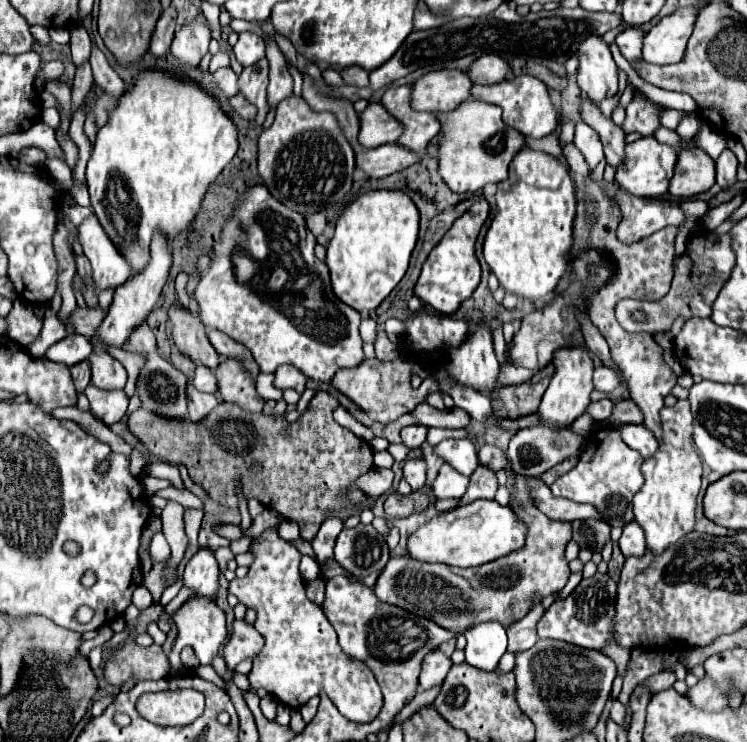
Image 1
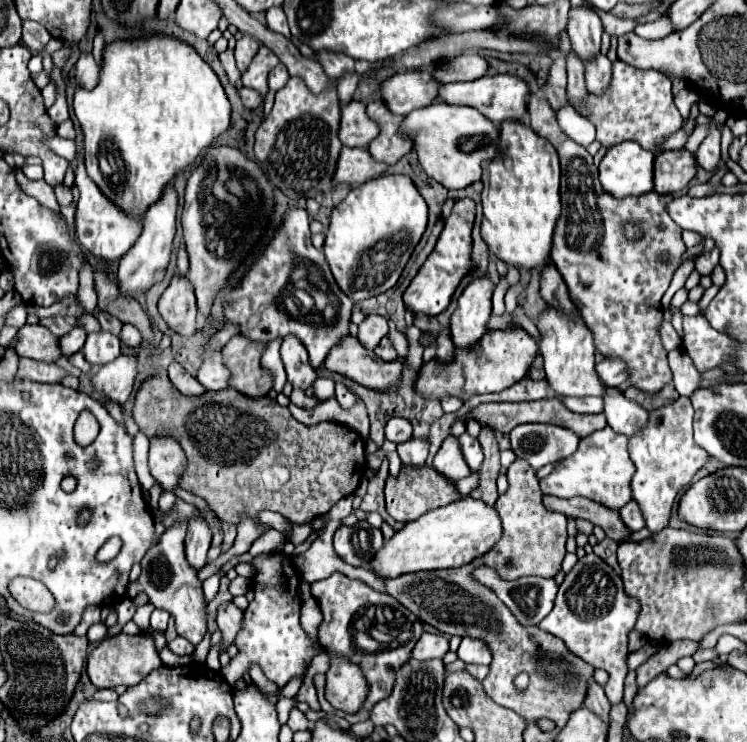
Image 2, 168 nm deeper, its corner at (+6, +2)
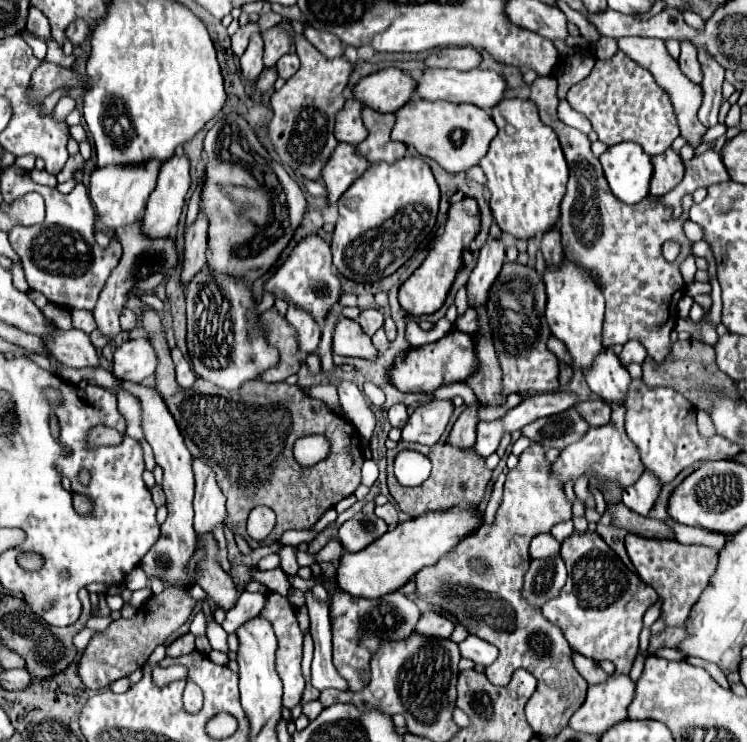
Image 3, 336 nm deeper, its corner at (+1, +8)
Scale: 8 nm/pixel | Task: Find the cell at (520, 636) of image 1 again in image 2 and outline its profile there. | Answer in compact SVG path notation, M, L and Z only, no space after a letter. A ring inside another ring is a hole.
M476 568L474 578L480 578L482 584L494 588L498 598L510 608L522 626L538 626L538 622L552 610L558 592L558 586L552 578L526 576L506 582L490 568Z

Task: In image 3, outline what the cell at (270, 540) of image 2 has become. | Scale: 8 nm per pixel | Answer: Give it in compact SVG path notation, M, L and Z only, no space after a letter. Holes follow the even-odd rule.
M289 530L289 532L285 532L283 536L281 536L281 544L289 544L289 546L299 546L299 544L303 544L303 542L311 542L313 538L317 536L317 532L315 530Z

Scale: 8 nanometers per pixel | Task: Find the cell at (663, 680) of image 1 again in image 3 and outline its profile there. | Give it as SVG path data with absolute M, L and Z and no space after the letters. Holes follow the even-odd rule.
M687 658L687 662L689 662L689 664L693 664L693 666L701 666L701 668L705 668L705 670L711 674L711 678L713 678L715 682L719 682L723 688L729 688L727 676L723 676L723 674L721 674L721 670L719 670L715 664L705 662L705 660L699 660L699 658Z

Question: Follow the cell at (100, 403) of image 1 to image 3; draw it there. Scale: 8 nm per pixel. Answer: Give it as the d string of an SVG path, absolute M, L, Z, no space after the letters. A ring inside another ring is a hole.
M133 338L123 342L115 350L113 358L113 374L125 382L143 382L145 378L155 374L157 368L157 352L151 346L149 338Z

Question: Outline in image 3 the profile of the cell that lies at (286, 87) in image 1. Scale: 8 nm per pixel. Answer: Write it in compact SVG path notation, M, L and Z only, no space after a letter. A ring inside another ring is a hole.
M287 54L287 56L281 56L279 62L277 62L277 70L279 70L279 76L281 78L291 78L297 70L299 70L299 56L297 54Z

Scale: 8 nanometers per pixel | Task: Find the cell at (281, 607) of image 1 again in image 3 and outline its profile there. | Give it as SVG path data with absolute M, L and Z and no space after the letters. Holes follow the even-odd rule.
M269 594L267 596L267 606L263 608L261 616L269 618L271 624L273 624L273 630L277 634L277 640L279 640L279 648L277 648L277 672L279 672L279 678L283 680L283 706L287 708L293 708L301 702L301 696L303 696L303 690L305 690L305 678L301 674L301 654L303 654L303 632L297 624L297 618L295 618L295 608L289 604L287 598L279 596L279 594Z

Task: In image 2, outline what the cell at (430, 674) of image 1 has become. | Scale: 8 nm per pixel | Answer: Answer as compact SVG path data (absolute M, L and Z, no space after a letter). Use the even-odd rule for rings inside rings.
M424 632L418 640L416 648L412 650L414 660L432 660L432 658L444 658L448 652L448 638L442 634L428 634Z

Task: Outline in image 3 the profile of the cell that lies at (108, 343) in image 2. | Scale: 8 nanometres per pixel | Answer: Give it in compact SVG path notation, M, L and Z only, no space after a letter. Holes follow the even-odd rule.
M139 220L139 224L131 224L131 228L123 228L123 232L119 232L117 240L123 244L123 256L121 256L117 268L111 272L107 286L103 288L103 292L97 300L97 306L93 310L99 330L111 338L117 338L117 334L121 332L119 312L125 308L129 292L131 290L147 290L147 292L155 290L169 274L175 272L175 266L179 262L175 240L173 238L151 240L151 236L143 236L141 220Z

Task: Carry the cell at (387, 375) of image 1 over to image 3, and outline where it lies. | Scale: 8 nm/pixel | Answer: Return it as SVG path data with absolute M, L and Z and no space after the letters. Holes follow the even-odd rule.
M341 318L335 326L333 352L339 356L355 356L367 360L373 360L377 356L377 348L371 344L371 338L355 320L349 318Z

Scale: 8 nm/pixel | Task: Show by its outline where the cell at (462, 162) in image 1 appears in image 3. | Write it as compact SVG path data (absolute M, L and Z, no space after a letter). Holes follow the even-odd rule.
M413 96L403 108L395 112L395 126L391 132L393 140L415 146L421 156L433 158L447 172L457 174L475 166L489 150L491 140L497 136L497 126L489 112L475 104L453 104L453 102L429 102Z

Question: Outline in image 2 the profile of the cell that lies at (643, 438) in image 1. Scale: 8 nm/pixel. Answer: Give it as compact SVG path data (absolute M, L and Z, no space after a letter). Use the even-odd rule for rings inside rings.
M606 388L604 414L606 414L608 426L614 432L624 434L626 438L632 438L648 422L648 412L640 404L624 398L624 394L614 388Z

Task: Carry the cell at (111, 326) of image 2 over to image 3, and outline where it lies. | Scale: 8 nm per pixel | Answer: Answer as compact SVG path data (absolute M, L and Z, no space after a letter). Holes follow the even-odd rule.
M123 308L121 312L121 328L123 330L133 330L137 326L137 314L129 308Z

